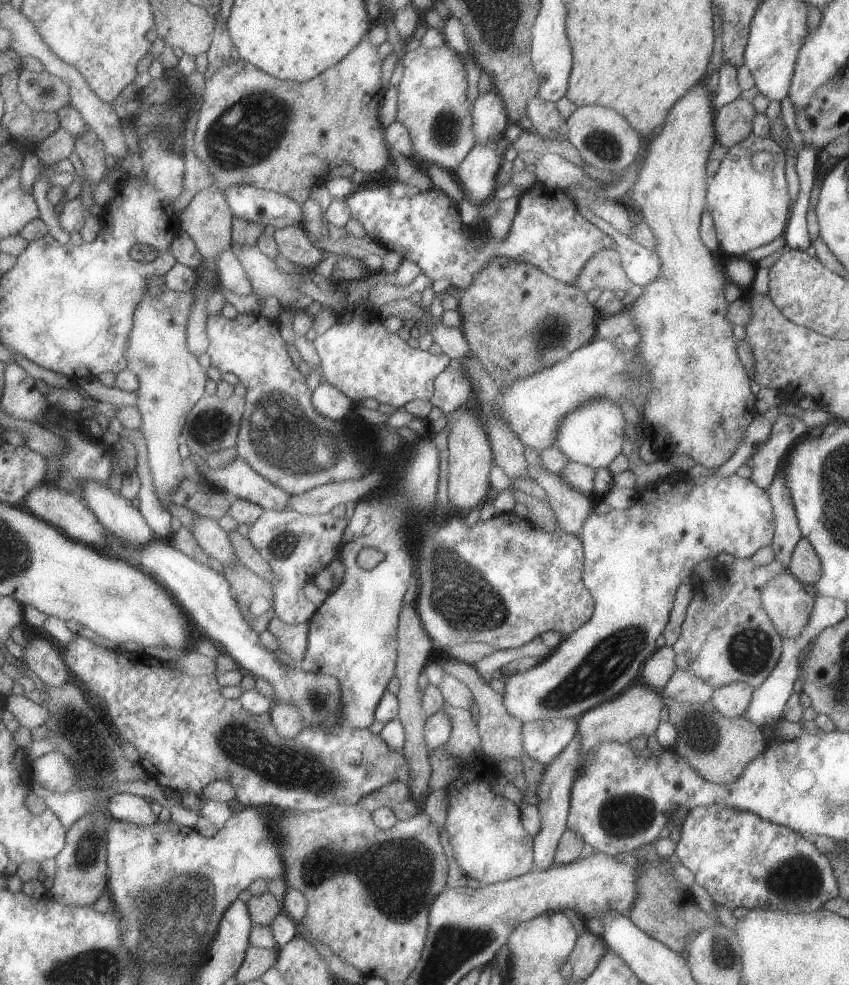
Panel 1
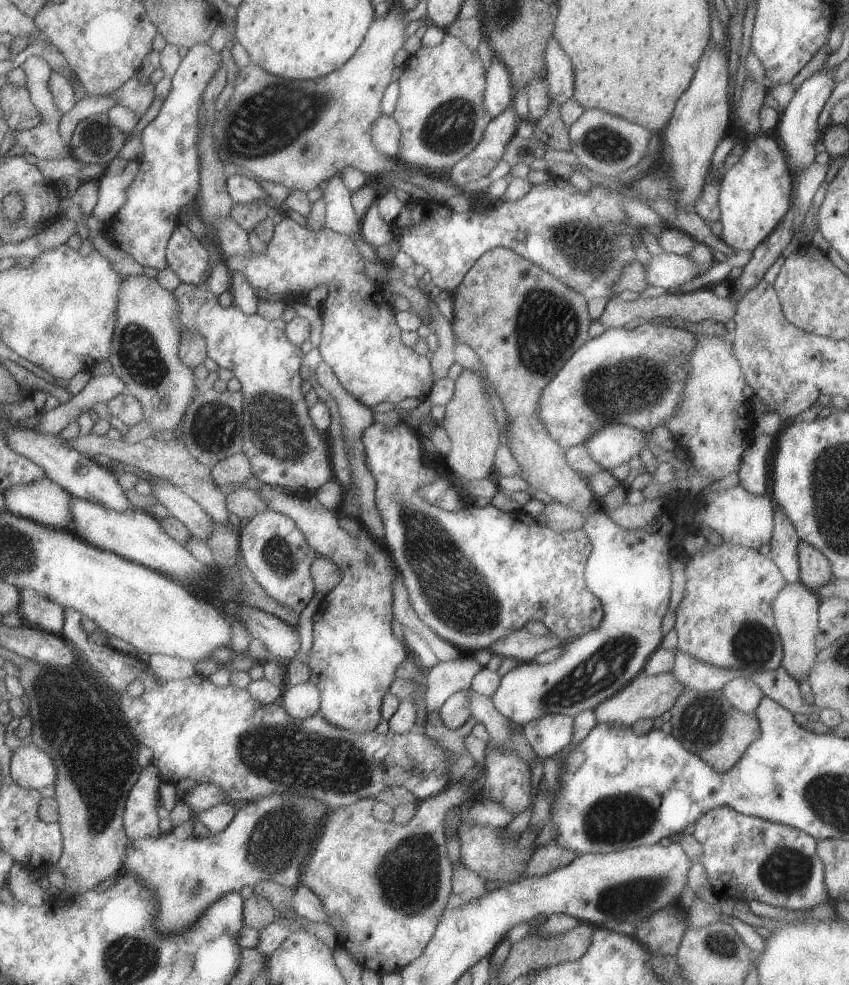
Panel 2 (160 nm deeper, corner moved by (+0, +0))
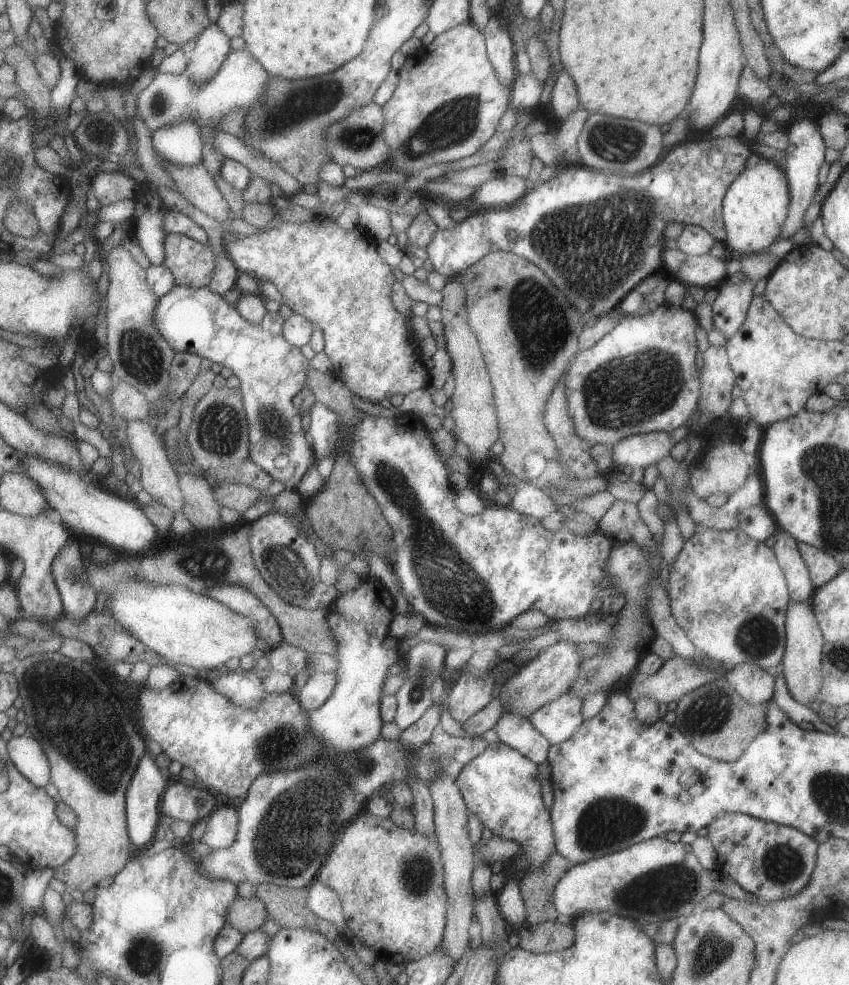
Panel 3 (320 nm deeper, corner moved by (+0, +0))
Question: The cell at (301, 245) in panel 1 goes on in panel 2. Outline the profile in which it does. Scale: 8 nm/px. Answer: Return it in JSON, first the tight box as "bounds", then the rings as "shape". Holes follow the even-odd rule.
{"bounds":[225,217,433,408],"shape":[[[289,217],[276,224],[273,238],[267,243],[262,253],[252,252],[249,256],[235,255],[225,258],[232,271],[243,273],[247,280],[258,291],[266,290],[269,294],[286,294],[300,298],[319,284],[328,286],[328,294],[321,309],[323,329],[319,352],[323,360],[333,368],[341,384],[363,404],[373,408],[381,402],[396,404],[404,398],[427,397],[427,392],[433,384],[431,368],[429,368],[429,355],[417,356],[411,348],[405,348],[399,340],[399,327],[393,320],[393,307],[385,300],[381,282],[374,281],[365,272],[365,259],[357,248],[357,242],[349,235],[335,232],[332,228],[323,226],[319,230],[299,224]]]}

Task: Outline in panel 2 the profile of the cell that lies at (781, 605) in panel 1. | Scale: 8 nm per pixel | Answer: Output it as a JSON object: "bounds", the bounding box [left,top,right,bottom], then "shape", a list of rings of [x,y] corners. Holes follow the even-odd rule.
{"bounds":[772,581,819,684],"shape":[[[800,581],[793,584],[785,583],[772,602],[774,623],[782,642],[780,665],[797,684],[806,680],[808,672],[816,662],[818,648],[815,644],[815,635],[818,629],[818,602],[819,596]]]}

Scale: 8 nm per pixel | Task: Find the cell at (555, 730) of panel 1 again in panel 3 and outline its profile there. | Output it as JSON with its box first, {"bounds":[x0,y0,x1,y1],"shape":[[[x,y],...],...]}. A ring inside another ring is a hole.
{"bounds":[528,693,583,746],"shape":[[[563,693],[538,708],[528,719],[551,746],[563,742],[577,730],[583,719],[581,709],[582,700],[577,695]]]}

